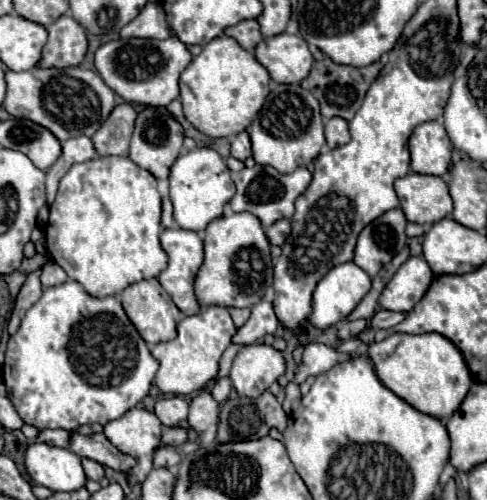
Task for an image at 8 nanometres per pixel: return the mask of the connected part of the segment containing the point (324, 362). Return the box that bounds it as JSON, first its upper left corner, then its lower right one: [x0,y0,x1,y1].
[294,343,340,385]

